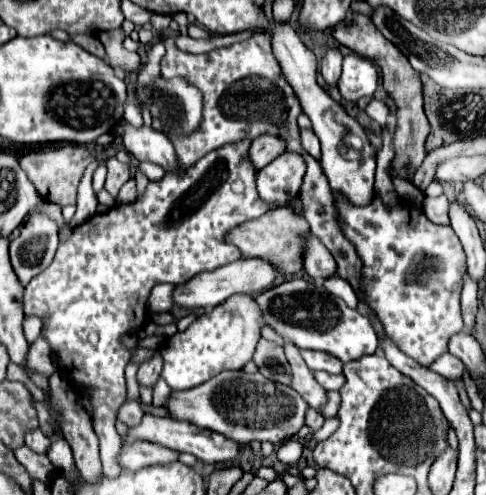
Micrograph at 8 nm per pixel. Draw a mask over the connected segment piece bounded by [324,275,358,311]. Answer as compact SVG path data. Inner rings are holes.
M336 275L336 277L328 277L328 281L324 281L324 287L326 287L332 295L340 297L350 309L358 311L358 299L356 299L352 287L348 285L348 281L344 281L344 279L340 279L340 277Z

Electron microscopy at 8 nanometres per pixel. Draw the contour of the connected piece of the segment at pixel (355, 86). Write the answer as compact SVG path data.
M346 55L338 89L346 101L356 103L362 97L372 97L378 85L378 71L372 61L360 55Z

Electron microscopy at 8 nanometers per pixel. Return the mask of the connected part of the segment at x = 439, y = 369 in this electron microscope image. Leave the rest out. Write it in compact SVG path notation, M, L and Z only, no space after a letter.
M444 353L444 357L440 357L440 359L436 361L436 365L430 365L430 369L436 371L436 373L440 373L442 377L446 377L446 379L450 379L450 381L458 381L458 379L462 379L464 365L462 365L460 359L452 357L450 353Z

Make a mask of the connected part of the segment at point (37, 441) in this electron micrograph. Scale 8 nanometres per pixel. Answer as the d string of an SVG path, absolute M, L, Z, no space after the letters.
M40 429L28 431L24 439L26 439L26 445L28 445L30 449L36 449L36 453L46 453L46 449L48 449L48 445L50 445L50 439L48 439L44 433L40 433Z

